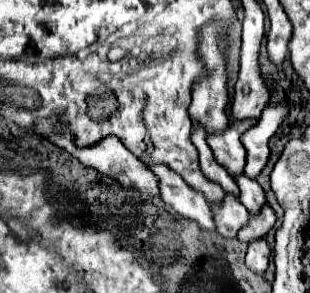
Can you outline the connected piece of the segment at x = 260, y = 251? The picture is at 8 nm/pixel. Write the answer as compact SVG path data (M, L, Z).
M255 239L253 243L249 243L245 263L247 263L255 273L265 273L267 265L269 265L269 257L271 257L271 249L269 249L267 241L265 241L265 239Z

